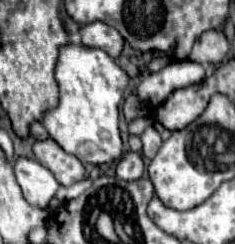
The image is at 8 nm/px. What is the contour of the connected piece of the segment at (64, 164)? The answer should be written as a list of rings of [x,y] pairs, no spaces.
[[[52,138],[36,140],[32,144],[32,152],[40,164],[50,168],[50,172],[62,186],[72,186],[74,182],[84,180],[86,168],[82,166],[82,162],[76,156],[64,152]]]

